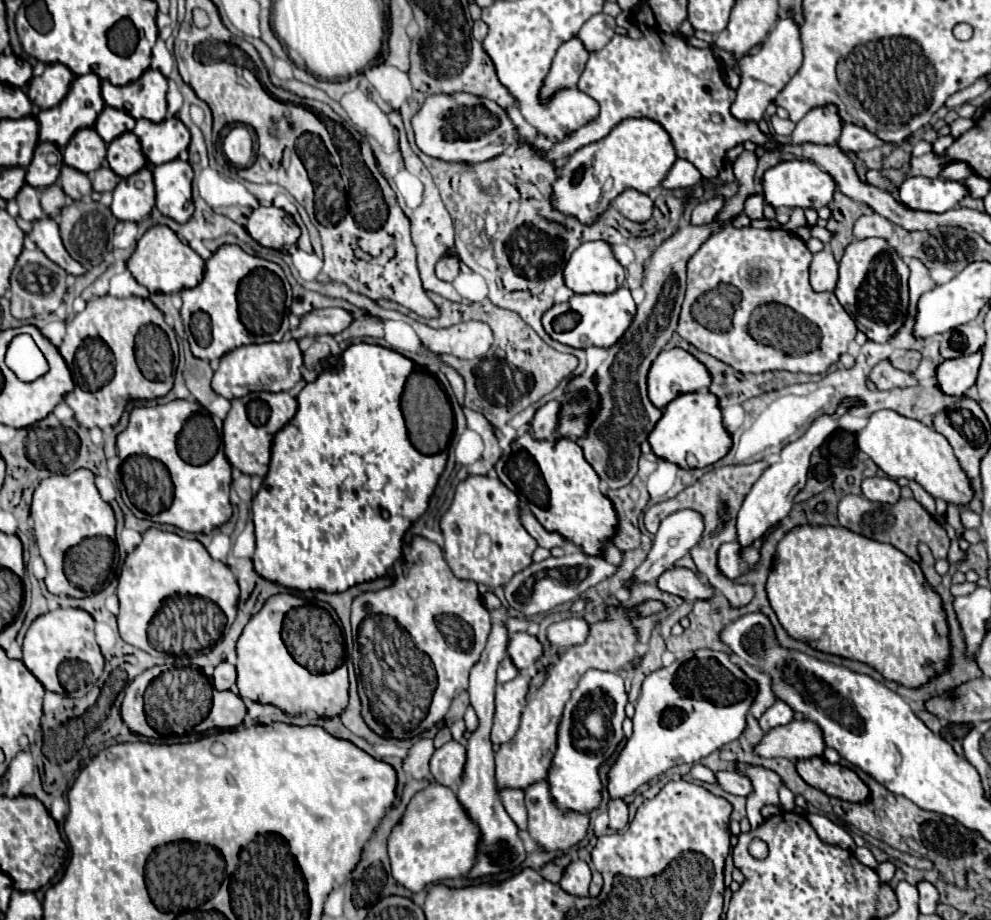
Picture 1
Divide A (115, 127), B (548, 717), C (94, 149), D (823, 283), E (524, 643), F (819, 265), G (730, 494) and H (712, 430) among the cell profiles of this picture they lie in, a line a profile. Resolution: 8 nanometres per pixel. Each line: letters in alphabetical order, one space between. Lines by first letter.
A
B
C
D F
E
G
H

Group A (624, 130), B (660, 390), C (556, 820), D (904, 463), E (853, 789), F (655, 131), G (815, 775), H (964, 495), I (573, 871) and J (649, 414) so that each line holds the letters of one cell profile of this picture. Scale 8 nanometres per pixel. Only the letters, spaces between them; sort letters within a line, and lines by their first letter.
A F
B
C
D H
E G
I
J

